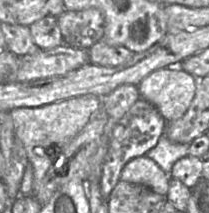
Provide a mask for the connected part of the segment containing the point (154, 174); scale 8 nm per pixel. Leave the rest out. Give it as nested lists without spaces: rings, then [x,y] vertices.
[[[140,156],[123,167],[120,181],[142,185],[166,197],[170,178],[153,160]]]

